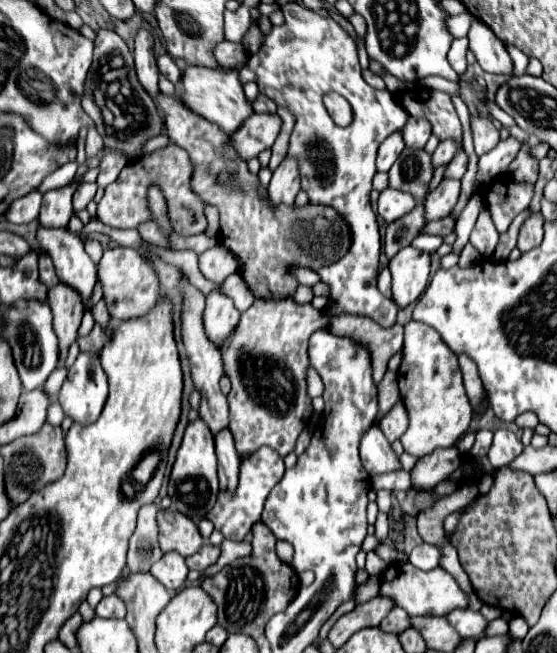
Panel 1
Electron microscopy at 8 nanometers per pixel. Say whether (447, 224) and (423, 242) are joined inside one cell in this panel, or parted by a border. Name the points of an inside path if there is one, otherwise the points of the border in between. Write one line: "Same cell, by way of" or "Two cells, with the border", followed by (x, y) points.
Two cells, with the border (420, 234), (433, 234), (436, 236), (441, 236), (443, 238)

